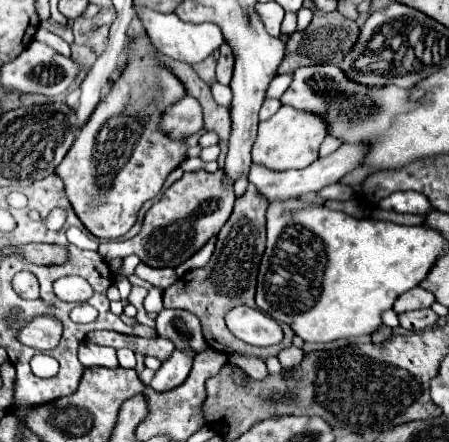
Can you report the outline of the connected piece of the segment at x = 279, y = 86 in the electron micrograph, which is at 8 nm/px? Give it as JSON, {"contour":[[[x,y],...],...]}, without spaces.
{"contour":[[[286,73],[286,75],[276,75],[276,77],[272,79],[272,83],[270,83],[270,87],[268,87],[266,97],[276,97],[276,99],[278,99],[278,97],[288,89],[290,81],[292,81],[292,75],[290,75],[290,73]]]}

